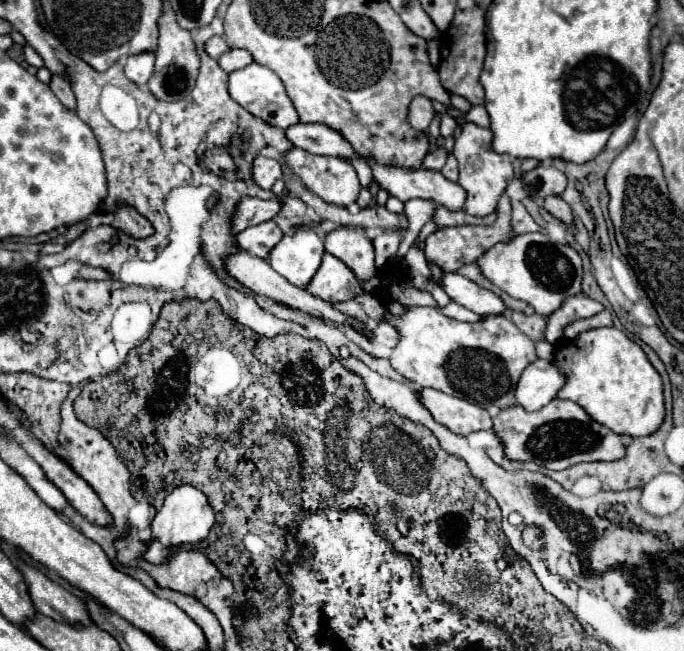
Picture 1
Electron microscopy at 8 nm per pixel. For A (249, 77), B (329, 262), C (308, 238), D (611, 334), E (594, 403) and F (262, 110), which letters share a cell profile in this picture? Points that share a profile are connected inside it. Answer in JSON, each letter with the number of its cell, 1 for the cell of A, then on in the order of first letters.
{"A":1,"B":2,"C":3,"D":4,"E":4,"F":1}

